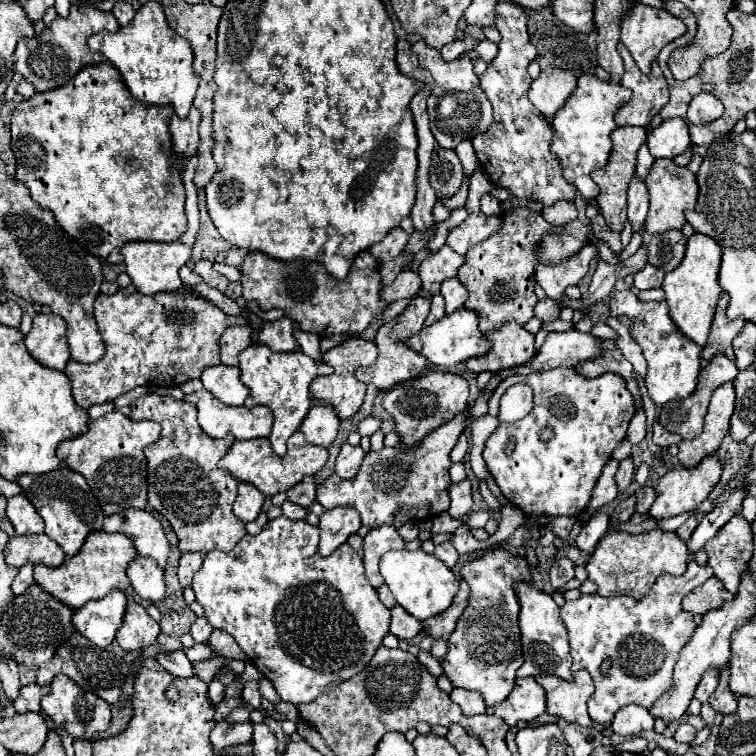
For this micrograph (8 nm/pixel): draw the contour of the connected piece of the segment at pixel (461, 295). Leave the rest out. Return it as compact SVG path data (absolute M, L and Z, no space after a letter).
M458 278L444 280L440 294L446 300L446 314L452 314L454 310L462 308L466 298L468 298L468 290L466 290L466 286L462 286L462 282Z

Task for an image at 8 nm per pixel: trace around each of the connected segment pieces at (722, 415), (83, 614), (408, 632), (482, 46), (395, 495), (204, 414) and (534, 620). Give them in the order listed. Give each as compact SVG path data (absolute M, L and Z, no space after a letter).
M726 382L712 394L702 434L696 436L694 440L682 440L678 444L680 448L678 460L682 462L682 466L694 468L702 458L712 456L718 450L720 442L728 434L732 412L734 412L734 386Z
M112 590L102 600L84 604L82 608L74 610L72 624L92 644L96 644L98 648L106 648L112 644L118 628L122 626L124 610L126 610L124 592Z
M394 606L394 608L392 608L390 632L392 632L398 640L410 640L410 638L414 638L420 630L422 630L422 624L420 624L414 616L410 616L402 606Z
M482 40L482 42L478 42L474 50L476 50L476 52L478 52L478 56L480 56L480 58L484 58L486 62L488 62L488 60L492 60L492 58L498 54L498 46L496 46L494 42L490 42L490 40Z
M470 406L462 410L454 420L446 422L442 428L432 430L426 434L426 440L422 440L416 448L414 446L384 446L378 452L368 452L362 460L362 466L354 480L342 480L340 476L332 474L326 478L318 490L316 490L316 500L324 508L336 508L336 506L352 506L358 510L362 524L368 528L376 528L382 524L392 524L400 528L408 520L424 520L442 514L444 510L450 507L450 498L448 498L448 484L450 484L450 450L454 448L458 436L470 428L473 437L473 447L470 451L470 465L475 476L478 479L488 478L488 470L483 460L483 450L490 434L496 430L498 420L484 414L480 418L470 416Z
M208 390L194 392L190 402L196 402L198 424L212 438L234 434L236 440L264 438L272 430L272 412L266 406L228 406L214 398Z
M520 582L516 584L516 594L520 600L520 630L522 630L522 652L524 664L518 670L518 676L558 676L562 680L572 680L570 672L570 646L568 646L568 632L562 624L558 614L558 606L550 594L538 590L534 584Z

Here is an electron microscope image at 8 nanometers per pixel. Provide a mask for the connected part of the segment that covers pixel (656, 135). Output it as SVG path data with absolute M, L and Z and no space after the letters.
M668 118L648 134L648 148L654 158L674 158L690 144L688 124L682 118Z

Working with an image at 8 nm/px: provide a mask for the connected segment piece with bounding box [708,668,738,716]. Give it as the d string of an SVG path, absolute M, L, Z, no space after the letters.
M722 668L720 670L720 684L718 684L718 688L708 698L708 704L716 712L720 712L722 716L736 712L736 704L738 704L736 702L736 696L732 694L732 690L728 686L728 680L730 680L730 670L728 668Z

